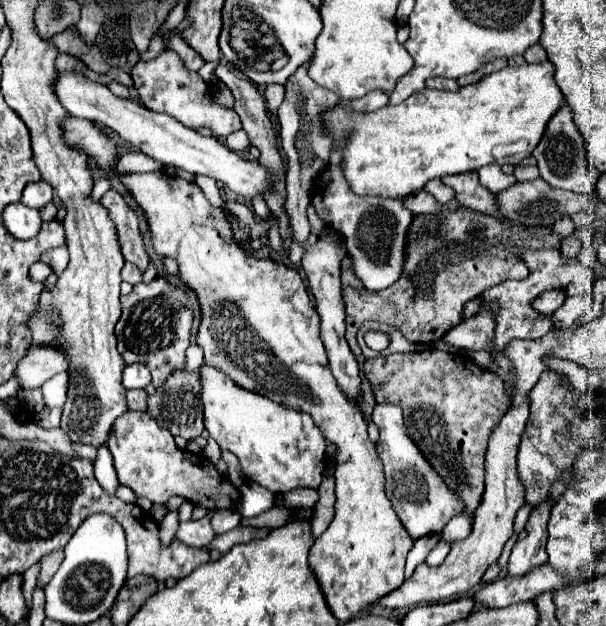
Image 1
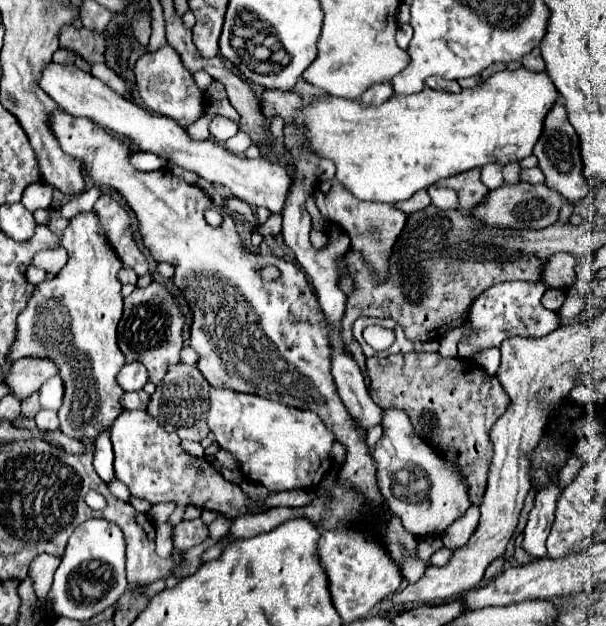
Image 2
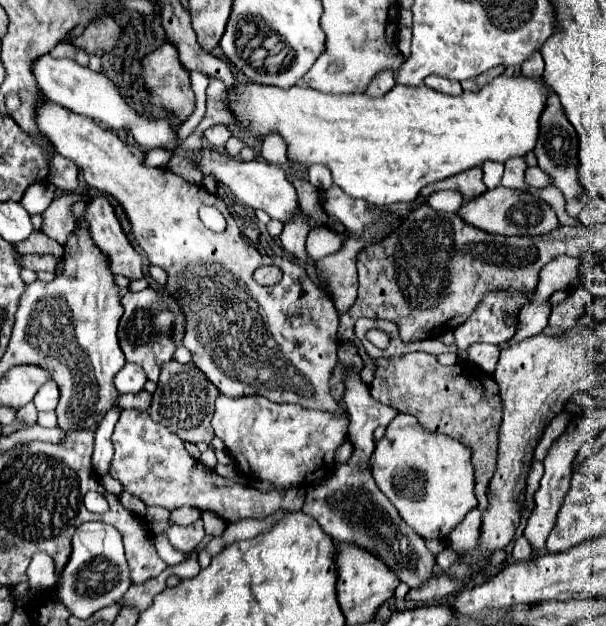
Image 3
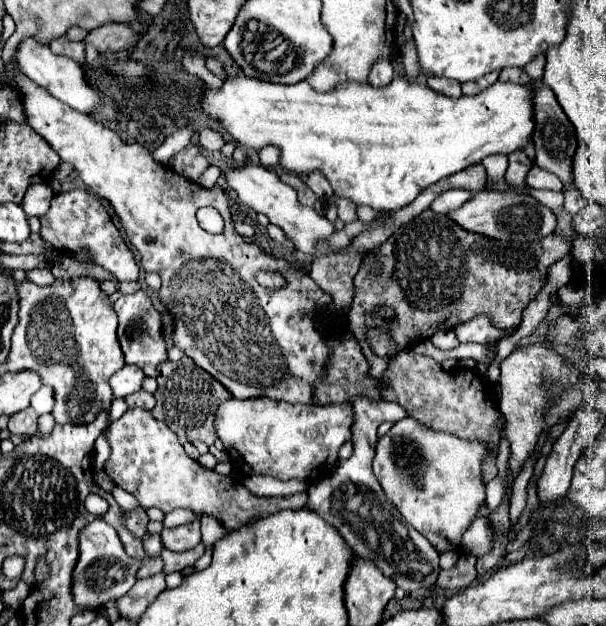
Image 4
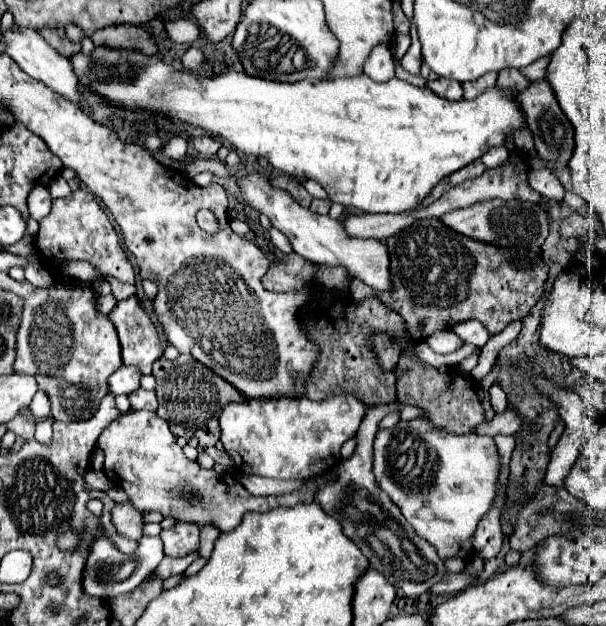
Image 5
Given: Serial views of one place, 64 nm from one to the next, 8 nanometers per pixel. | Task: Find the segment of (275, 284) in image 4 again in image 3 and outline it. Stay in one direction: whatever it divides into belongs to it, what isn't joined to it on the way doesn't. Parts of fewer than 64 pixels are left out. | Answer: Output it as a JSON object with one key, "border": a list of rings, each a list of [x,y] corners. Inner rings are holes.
{"border":[[[260,266],[260,268],[254,272],[254,278],[256,278],[260,284],[276,284],[276,282],[280,280],[276,266]]]}

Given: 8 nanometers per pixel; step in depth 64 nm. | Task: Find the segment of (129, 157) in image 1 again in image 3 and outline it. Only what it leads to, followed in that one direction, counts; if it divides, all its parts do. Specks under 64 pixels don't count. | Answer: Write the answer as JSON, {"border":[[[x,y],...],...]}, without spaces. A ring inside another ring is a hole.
{"border":[[[148,150],[144,156],[144,164],[150,168],[166,168],[170,156],[172,154],[168,150]]]}

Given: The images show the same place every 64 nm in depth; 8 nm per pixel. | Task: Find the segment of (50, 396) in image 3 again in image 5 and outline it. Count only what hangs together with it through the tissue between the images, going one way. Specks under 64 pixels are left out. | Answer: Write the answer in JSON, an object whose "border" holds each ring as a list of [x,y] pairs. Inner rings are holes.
{"border":[[[38,390],[32,398],[32,404],[30,404],[30,412],[36,416],[36,418],[44,418],[44,416],[50,416],[50,400],[48,400],[48,394]]]}

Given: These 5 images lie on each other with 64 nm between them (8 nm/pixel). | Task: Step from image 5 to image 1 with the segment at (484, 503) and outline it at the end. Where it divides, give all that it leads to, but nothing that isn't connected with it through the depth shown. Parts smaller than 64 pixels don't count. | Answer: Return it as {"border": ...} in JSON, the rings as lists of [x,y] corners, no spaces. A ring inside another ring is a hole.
{"border":[[[376,404],[372,412],[372,422],[380,430],[376,450],[384,464],[386,496],[390,498],[392,508],[398,514],[400,522],[414,540],[428,534],[440,534],[442,528],[448,524],[448,520],[460,514],[462,508],[460,500],[456,500],[456,494],[448,490],[444,480],[440,480],[432,472],[432,468],[428,468],[428,462],[424,460],[424,456],[420,456],[420,450],[416,448],[416,444],[412,444],[410,436],[406,434],[402,410],[396,404]]]}

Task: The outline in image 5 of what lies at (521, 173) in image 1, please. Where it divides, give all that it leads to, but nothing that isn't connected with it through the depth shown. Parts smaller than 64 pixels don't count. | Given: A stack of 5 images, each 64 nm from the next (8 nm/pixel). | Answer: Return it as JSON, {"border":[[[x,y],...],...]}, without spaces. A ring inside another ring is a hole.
{"border":[[[540,168],[540,170],[530,170],[528,172],[528,184],[540,192],[542,196],[554,198],[554,200],[562,200],[564,196],[564,186],[560,184],[560,180],[556,178],[556,174],[548,168]]]}

